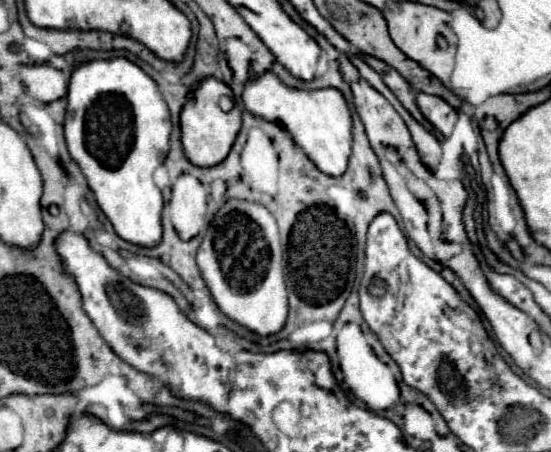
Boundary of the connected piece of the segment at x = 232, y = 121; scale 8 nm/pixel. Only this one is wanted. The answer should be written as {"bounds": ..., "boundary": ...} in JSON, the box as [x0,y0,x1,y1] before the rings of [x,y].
{"bounds":[181,78,241,168],"boundary":[[[207,78],[195,92],[189,94],[187,104],[181,112],[183,150],[185,150],[185,156],[195,166],[207,168],[207,166],[217,166],[219,162],[223,162],[235,142],[239,128],[241,128],[241,110],[237,106],[233,106],[229,112],[223,112],[219,106],[219,100],[223,96],[233,98],[233,92],[229,90],[229,86],[225,86],[223,82],[219,82],[215,78]]]}

